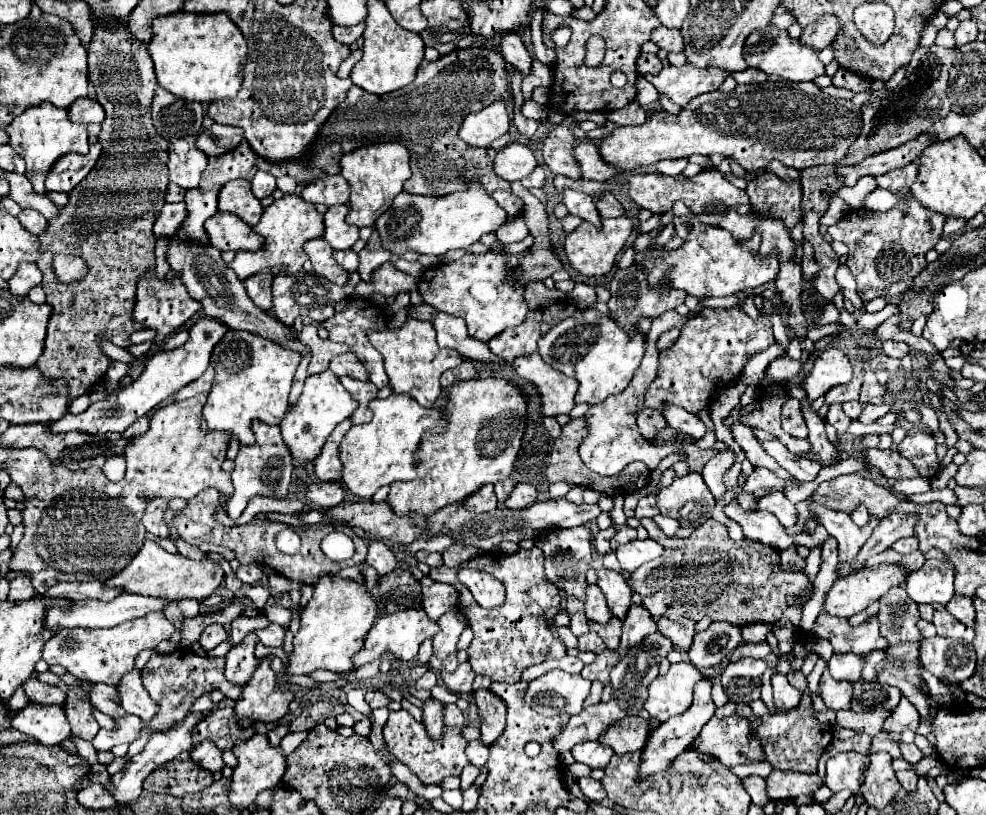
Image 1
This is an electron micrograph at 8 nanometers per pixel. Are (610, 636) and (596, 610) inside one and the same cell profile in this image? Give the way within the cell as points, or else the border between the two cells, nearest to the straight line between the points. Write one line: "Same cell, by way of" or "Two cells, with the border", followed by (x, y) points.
Two cells, with the border (588, 620), (596, 621), (600, 624), (605, 624), (611, 620), (611, 617), (614, 616)

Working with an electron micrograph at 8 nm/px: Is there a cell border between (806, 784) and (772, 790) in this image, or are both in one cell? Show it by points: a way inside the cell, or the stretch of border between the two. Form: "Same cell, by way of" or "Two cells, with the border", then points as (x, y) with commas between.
Same cell, by way of (777, 789)

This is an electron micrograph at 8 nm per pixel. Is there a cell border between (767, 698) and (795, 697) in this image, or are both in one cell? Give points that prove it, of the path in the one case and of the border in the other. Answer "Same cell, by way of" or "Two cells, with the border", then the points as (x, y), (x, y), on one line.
Two cells, with the border (775, 708), (775, 701), (773, 701), (773, 685), (771, 685), (771, 677), (773, 677), (773, 675), (775, 675), (775, 673), (778, 672)

